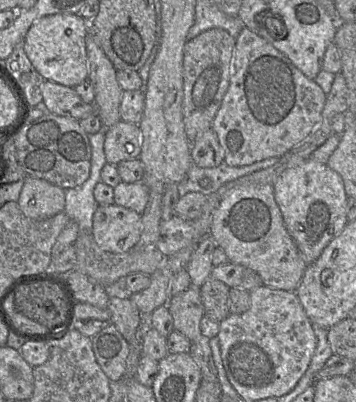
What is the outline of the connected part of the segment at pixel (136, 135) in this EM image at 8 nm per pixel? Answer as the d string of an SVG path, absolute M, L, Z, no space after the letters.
M119 120L104 130L104 153L107 163L117 165L124 160L139 158L140 129L138 124Z

